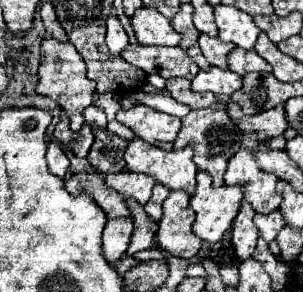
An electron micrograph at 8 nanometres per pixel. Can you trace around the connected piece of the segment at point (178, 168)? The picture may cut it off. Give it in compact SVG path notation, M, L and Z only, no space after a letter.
M134 137L132 141L128 141L124 161L128 171L150 175L172 191L188 191L192 195L196 189L198 169L192 161L192 149L164 151Z

